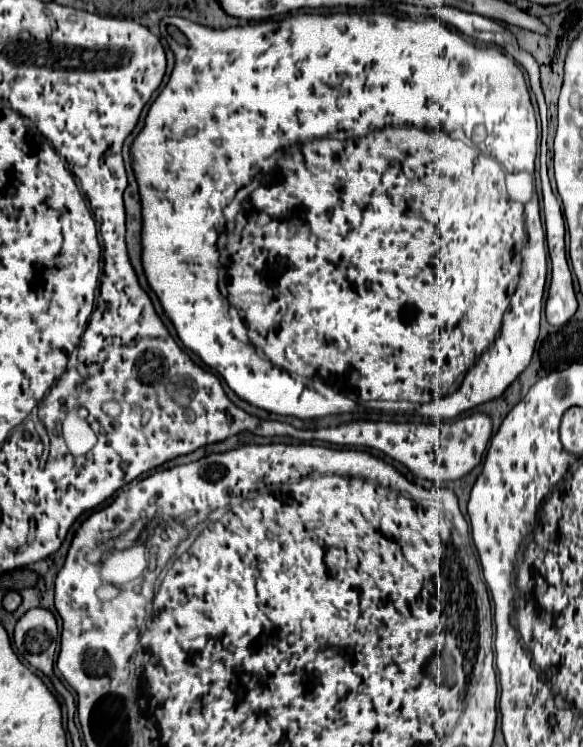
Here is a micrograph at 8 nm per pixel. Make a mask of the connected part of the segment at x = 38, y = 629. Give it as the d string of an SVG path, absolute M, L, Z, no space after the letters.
M36 607L26 611L18 623L16 623L16 631L14 631L14 645L18 649L18 653L24 657L24 661L28 661L32 667L40 669L42 673L46 673L54 684L56 692L64 699L67 714L70 720L75 718L77 711L76 702L73 694L63 685L61 680L54 674L54 655L56 655L56 647L58 647L58 625L56 625L56 617L52 615L52 611Z

